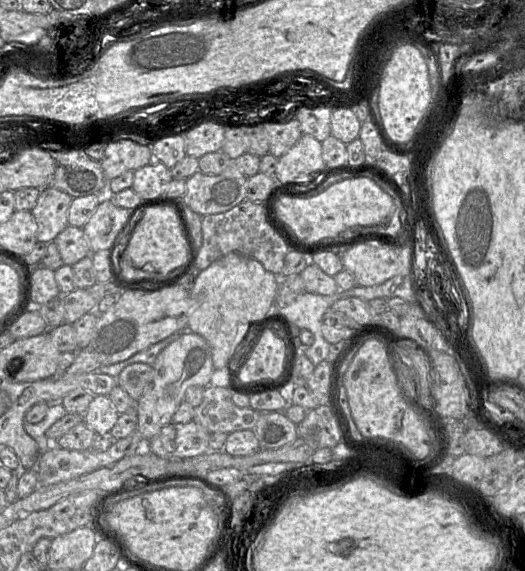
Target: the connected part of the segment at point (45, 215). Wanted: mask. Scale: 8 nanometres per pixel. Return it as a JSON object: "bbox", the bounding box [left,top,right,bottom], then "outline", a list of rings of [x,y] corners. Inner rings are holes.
{"bbox":[31,186,72,243],"outline":[[[52,186],[40,189],[31,213],[37,225],[37,241],[50,243],[68,226],[68,209],[72,197]]]}

